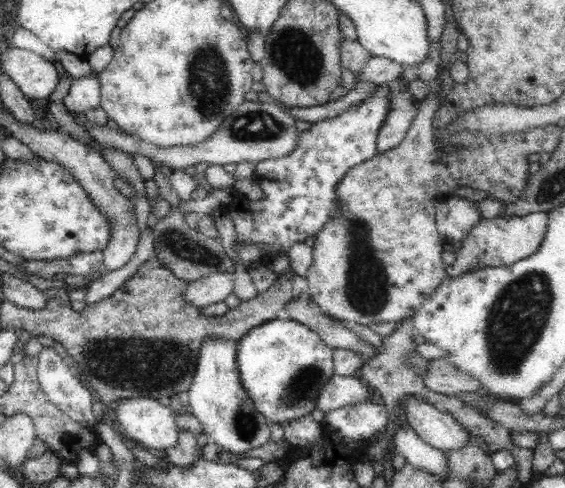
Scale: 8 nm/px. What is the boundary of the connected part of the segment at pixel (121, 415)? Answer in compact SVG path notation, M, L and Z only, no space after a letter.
M123 398L117 404L115 416L123 436L133 444L143 444L147 450L155 448L165 454L165 450L179 442L179 428L173 410L155 398Z

